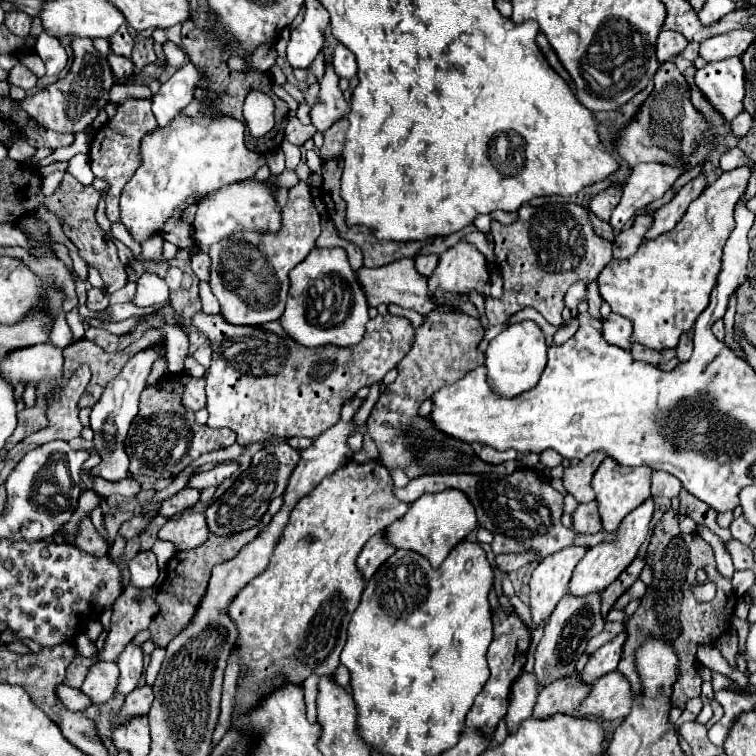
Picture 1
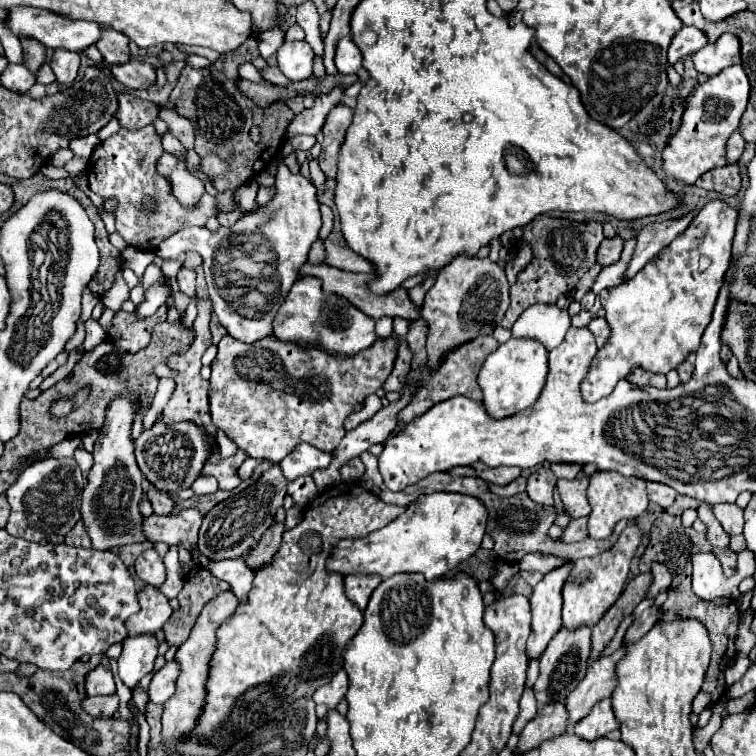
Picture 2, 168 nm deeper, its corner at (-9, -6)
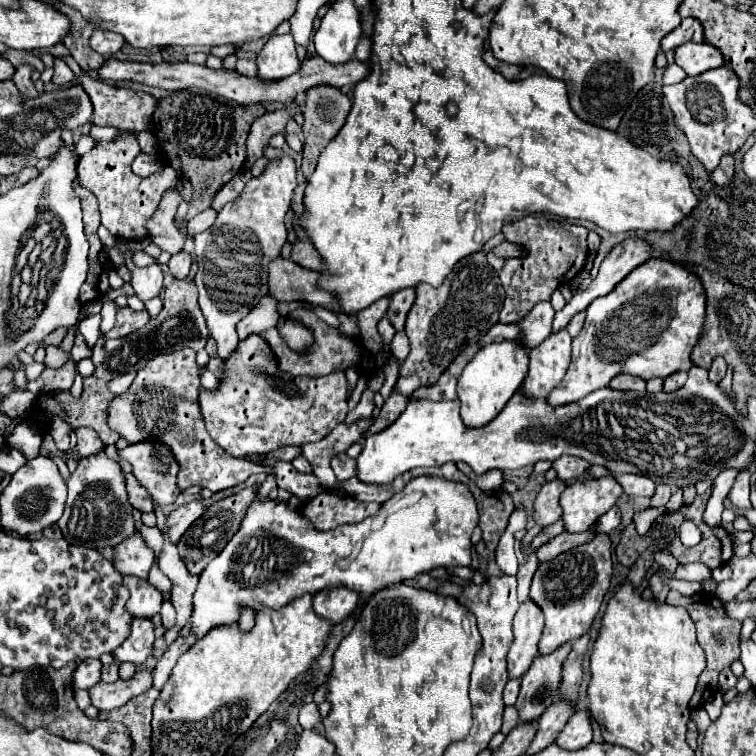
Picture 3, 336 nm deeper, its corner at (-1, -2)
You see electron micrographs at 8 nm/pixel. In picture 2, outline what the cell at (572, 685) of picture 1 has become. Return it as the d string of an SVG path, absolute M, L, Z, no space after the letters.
M562 702L540 706L538 714L520 732L518 748L514 754L530 752L530 750L538 748L542 742L564 734L566 732L566 718L568 718L568 712Z

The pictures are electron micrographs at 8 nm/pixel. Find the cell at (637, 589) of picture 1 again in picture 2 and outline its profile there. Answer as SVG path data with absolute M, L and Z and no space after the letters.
M654 564L652 566L652 574L654 574L654 584L650 588L648 598L654 598L660 590L666 590L670 586L670 582L672 582L672 574L664 564Z

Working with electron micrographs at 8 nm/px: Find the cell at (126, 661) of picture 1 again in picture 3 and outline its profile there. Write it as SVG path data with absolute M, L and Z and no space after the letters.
M134 618L132 626L130 626L130 636L126 638L126 642L122 642L114 650L114 658L116 658L118 664L132 662L136 666L142 666L152 652L152 644L154 644L152 622L146 620L146 618L142 618L142 620Z

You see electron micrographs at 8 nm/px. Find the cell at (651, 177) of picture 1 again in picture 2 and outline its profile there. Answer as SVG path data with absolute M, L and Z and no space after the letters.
M730 66L704 84L698 84L696 90L686 96L680 130L676 130L676 134L664 148L664 170L668 176L678 178L680 184L694 184L704 172L728 166L726 142L740 124L740 118L748 104L748 92L750 82L744 68Z

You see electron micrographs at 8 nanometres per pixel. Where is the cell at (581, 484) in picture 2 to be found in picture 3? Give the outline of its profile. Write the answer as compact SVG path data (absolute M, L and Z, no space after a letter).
M554 478L552 482L546 482L542 490L538 492L534 500L534 520L540 526L550 526L552 522L562 518L562 506L560 506L560 494L566 490L566 482L560 478Z

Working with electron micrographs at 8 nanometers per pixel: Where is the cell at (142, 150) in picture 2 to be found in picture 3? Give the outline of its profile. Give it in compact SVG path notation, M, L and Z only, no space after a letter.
M120 132L120 136L112 142L98 142L90 152L82 154L80 160L78 160L78 180L80 180L80 186L88 192L92 192L96 198L98 198L98 204L100 204L100 214L102 214L102 224L110 230L112 236L120 238L120 240L128 240L128 242L142 242L144 238L148 238L148 220L152 220L162 196L170 190L170 188L176 188L180 177L171 166L164 166L156 173L142 178L142 176L136 176L132 172L132 162L134 158L140 154L140 146L138 146L138 140L136 140L136 134L134 132Z

